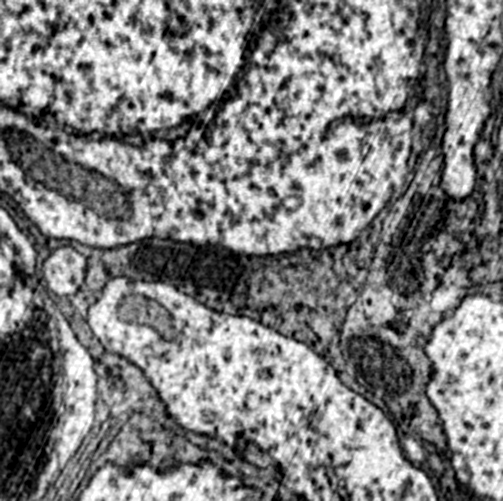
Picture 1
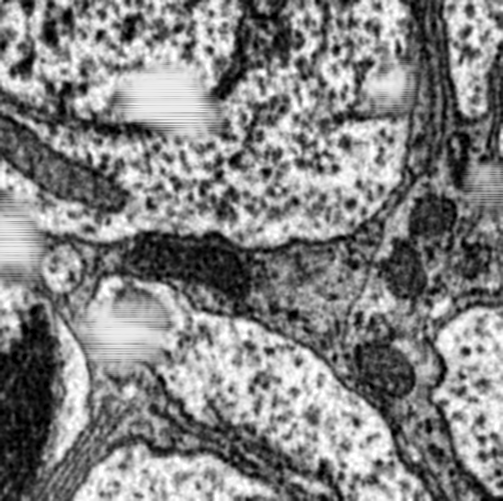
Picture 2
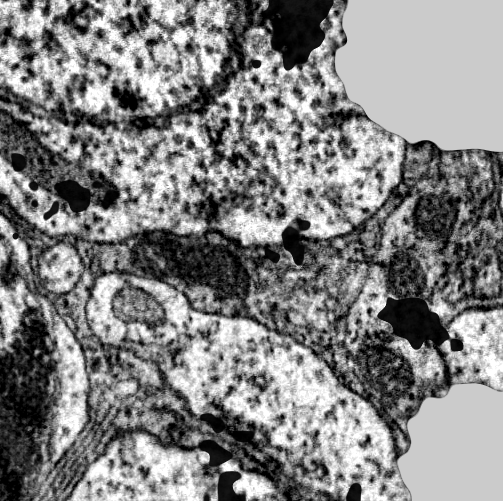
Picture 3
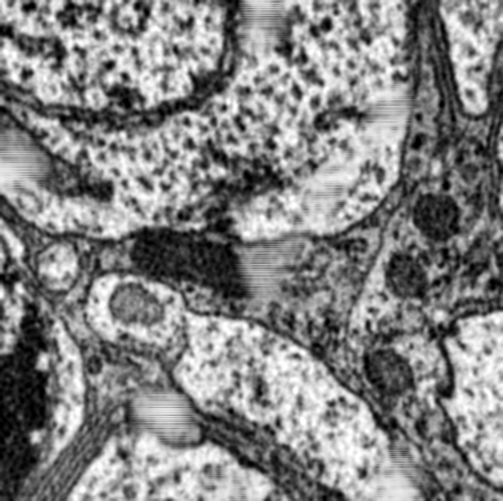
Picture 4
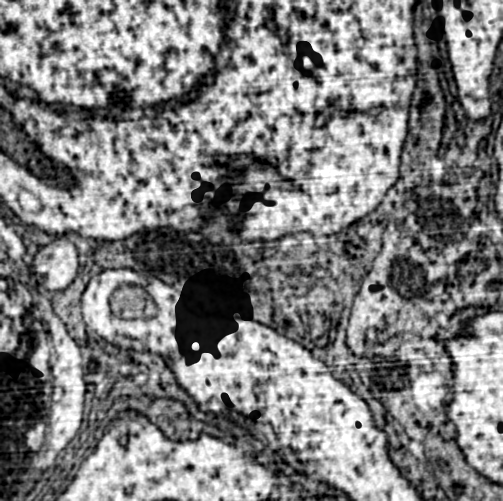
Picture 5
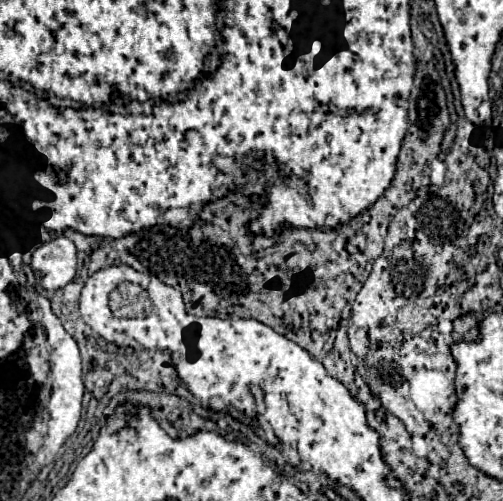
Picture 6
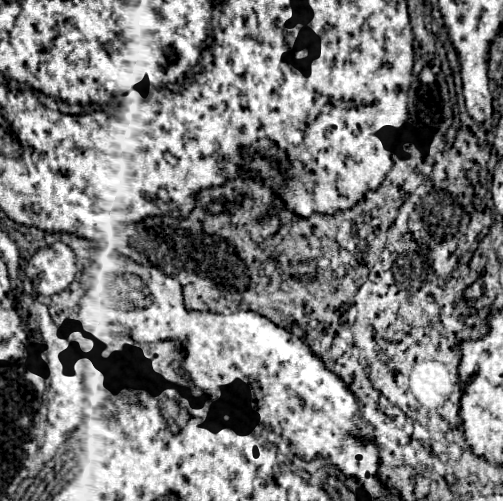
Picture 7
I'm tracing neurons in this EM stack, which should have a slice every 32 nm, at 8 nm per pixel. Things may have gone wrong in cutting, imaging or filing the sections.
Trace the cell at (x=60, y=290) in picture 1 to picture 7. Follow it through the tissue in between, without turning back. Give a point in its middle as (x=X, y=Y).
(x=52, y=269)

